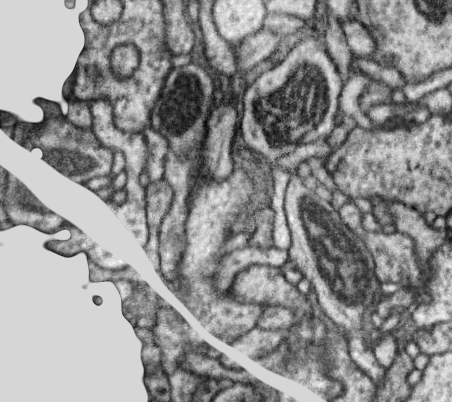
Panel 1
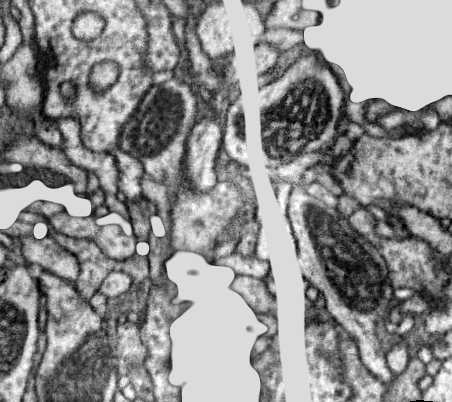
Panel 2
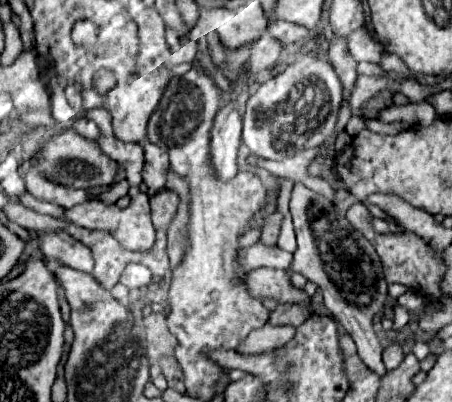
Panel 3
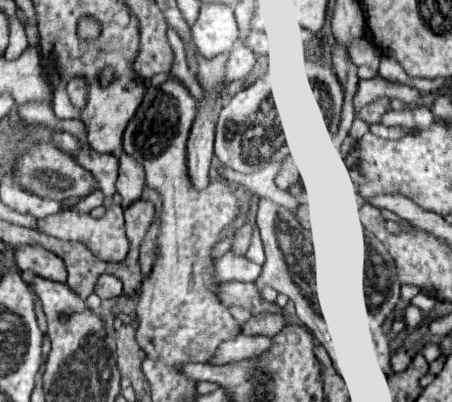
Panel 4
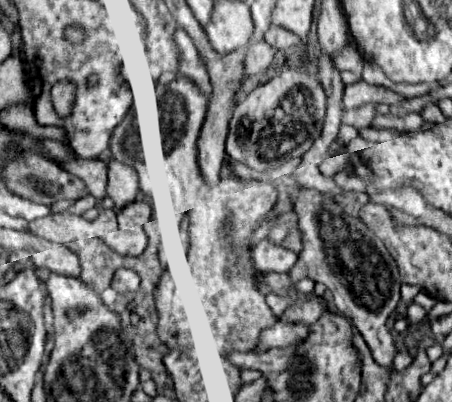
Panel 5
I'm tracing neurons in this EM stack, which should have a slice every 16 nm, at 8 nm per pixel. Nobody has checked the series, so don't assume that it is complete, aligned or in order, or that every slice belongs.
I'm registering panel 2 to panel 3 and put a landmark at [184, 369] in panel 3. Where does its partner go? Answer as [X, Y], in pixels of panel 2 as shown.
[153, 379]

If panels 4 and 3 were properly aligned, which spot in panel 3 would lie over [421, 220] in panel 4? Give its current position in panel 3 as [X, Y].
[411, 219]

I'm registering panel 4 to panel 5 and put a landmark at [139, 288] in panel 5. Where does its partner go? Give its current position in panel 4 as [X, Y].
[121, 293]

